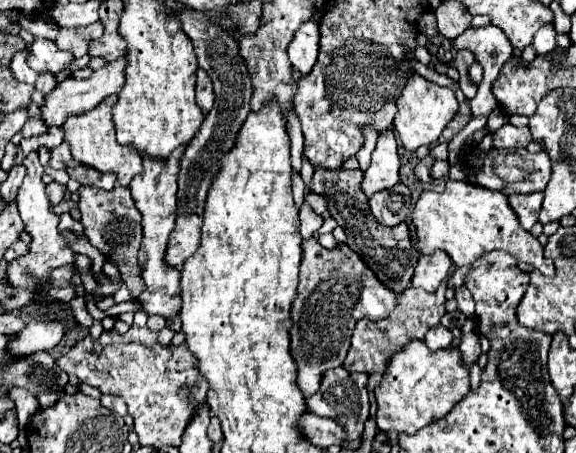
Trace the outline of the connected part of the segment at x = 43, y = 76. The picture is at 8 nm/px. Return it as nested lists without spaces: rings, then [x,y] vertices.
[[[40,73],[38,79],[36,79],[36,89],[42,91],[44,95],[48,95],[52,89],[56,87],[56,81],[52,77],[52,73]]]

